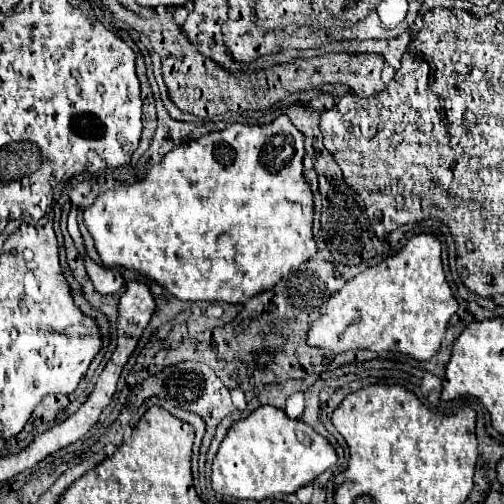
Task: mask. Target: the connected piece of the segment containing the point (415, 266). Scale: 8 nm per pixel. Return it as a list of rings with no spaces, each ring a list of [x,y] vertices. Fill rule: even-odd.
[[[415,235],[407,245],[393,257],[385,259],[375,267],[367,267],[363,273],[353,277],[341,291],[333,293],[327,301],[327,311],[311,325],[307,333],[307,343],[313,347],[329,349],[333,353],[343,353],[351,349],[369,349],[369,351],[399,351],[411,355],[419,361],[431,359],[441,339],[449,327],[449,319],[457,311],[457,299],[449,289],[445,271],[441,265],[441,243],[435,235]]]

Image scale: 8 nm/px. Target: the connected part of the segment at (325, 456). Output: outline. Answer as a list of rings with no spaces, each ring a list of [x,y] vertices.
[[[259,407],[249,417],[239,419],[231,425],[225,439],[219,445],[219,451],[213,459],[213,473],[211,473],[211,485],[217,493],[237,497],[237,499],[253,499],[261,501],[275,493],[295,493],[299,487],[309,485],[315,481],[321,473],[325,473],[329,467],[337,463],[337,453],[333,445],[313,431],[313,427],[305,425],[299,419],[287,417],[287,413],[279,407]]]

